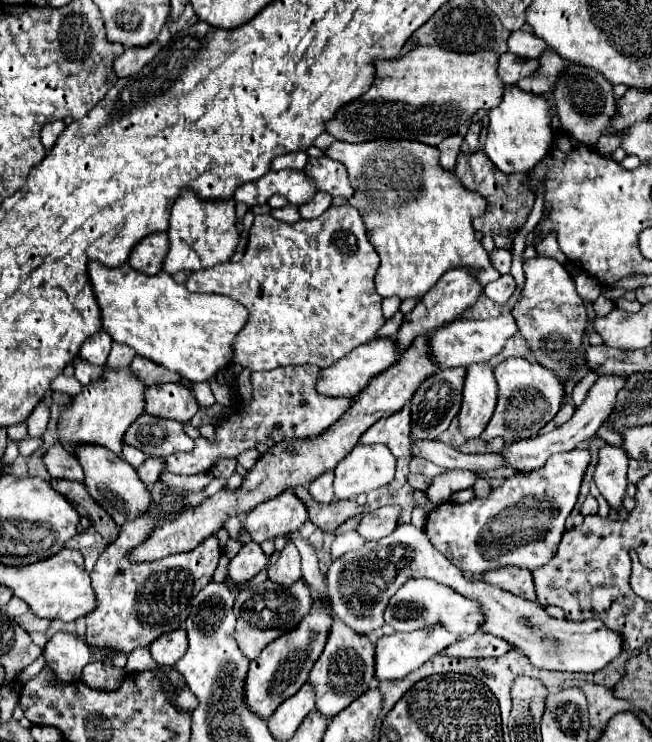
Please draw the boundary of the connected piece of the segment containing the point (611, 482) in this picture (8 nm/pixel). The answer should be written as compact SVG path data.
M606 445L600 449L598 455L598 467L594 473L594 483L600 491L600 495L608 501L610 509L618 511L622 509L622 501L626 497L626 487L628 487L628 457L622 449Z

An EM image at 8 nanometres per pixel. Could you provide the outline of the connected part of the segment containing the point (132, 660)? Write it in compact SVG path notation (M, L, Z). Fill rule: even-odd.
M136 649L136 653L128 655L128 665L126 671L128 673L136 673L136 671L146 671L146 669L156 669L158 665L150 657L148 649Z

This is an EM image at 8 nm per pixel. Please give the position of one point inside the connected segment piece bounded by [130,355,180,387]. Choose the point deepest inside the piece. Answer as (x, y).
(149, 373)

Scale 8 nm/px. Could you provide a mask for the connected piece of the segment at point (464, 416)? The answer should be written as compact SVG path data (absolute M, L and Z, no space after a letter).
M488 363L470 365L466 373L462 409L458 415L460 433L466 439L476 439L486 429L496 407L496 379Z

